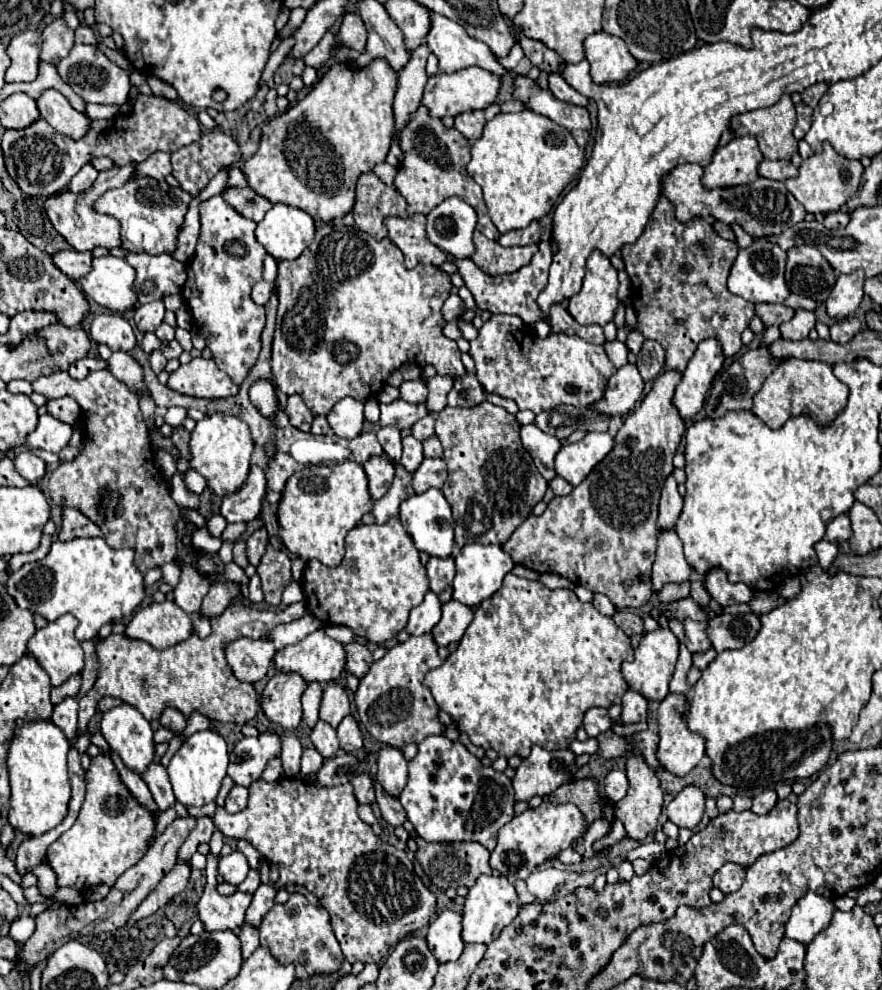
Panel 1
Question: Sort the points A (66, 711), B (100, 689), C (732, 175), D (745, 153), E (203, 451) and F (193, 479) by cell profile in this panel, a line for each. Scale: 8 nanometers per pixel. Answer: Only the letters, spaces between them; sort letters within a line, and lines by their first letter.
A
B
C D
E
F

